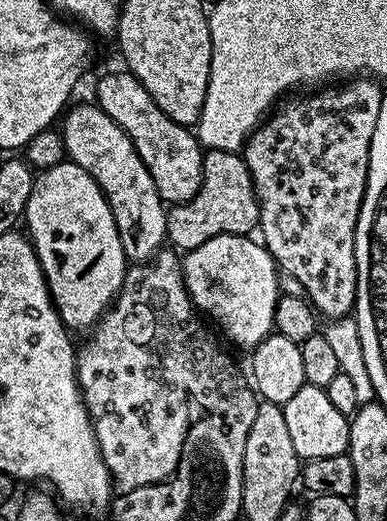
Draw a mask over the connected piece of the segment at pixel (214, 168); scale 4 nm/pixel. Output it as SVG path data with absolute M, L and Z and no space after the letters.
M213 149L203 156L203 180L197 196L187 202L174 203L171 208L171 242L186 252L205 244L215 235L246 237L258 227L259 201L253 176L242 155L236 151Z

